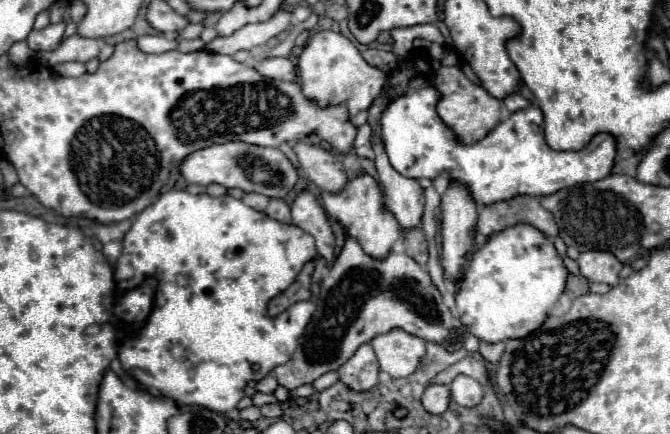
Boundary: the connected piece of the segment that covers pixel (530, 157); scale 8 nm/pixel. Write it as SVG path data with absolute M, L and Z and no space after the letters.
M418 74L408 82L406 92L394 98L382 112L384 150L392 168L406 178L434 180L440 174L448 174L452 182L468 188L478 206L488 206L488 202L512 198L512 194L548 196L562 188L602 180L612 170L616 142L610 134L594 136L592 142L578 152L556 152L544 142L542 110L538 106L528 106L500 122L486 138L464 144L438 116L438 102L440 90L436 90L434 76Z

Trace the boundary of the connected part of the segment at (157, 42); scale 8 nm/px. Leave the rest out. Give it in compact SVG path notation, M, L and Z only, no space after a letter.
M154 34L154 36L140 36L136 38L136 48L146 54L164 54L178 48L174 36L168 34Z

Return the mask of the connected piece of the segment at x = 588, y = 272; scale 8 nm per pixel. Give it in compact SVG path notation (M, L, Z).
M582 252L578 256L580 274L588 282L606 282L610 286L618 284L618 272L622 264L608 252Z

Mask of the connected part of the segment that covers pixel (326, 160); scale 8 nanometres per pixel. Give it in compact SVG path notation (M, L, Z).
M296 142L294 152L298 156L302 174L308 180L312 180L320 190L340 192L344 188L346 172L334 154L330 154L328 150L320 146L306 144L306 142Z

